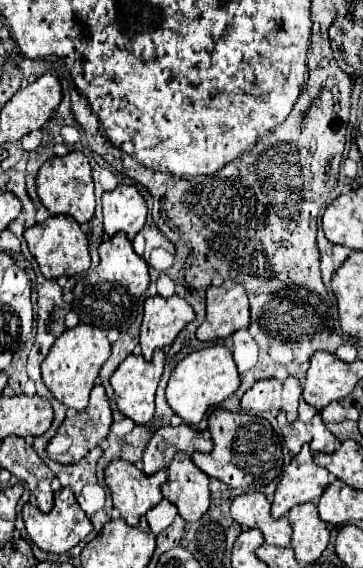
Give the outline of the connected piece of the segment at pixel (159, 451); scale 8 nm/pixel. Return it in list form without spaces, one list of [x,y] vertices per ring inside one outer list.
[[[190,425],[162,427],[154,433],[154,437],[150,439],[144,451],[142,471],[146,475],[154,475],[160,469],[168,469],[168,465],[172,463],[178,451],[192,455],[194,451],[202,451],[202,449],[212,449],[212,447],[208,439],[204,439],[204,435],[194,427]]]

